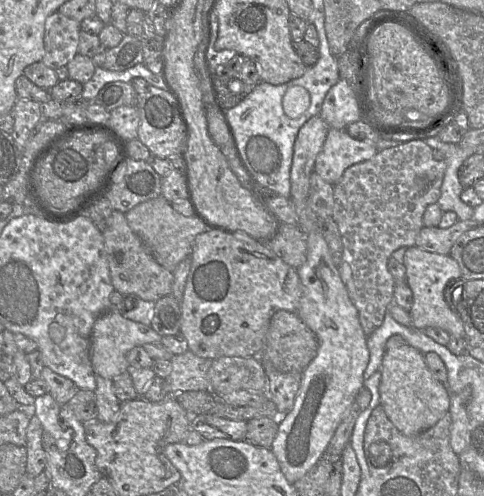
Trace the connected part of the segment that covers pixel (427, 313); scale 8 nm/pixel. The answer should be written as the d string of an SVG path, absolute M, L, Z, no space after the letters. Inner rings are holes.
M412 246L406 249L403 264L406 269L406 282L413 293L413 304L409 311L412 328L424 330L427 327L438 327L448 332L450 336L465 338L460 315L449 307L444 298L448 282L461 278L458 263L449 255L431 253Z

